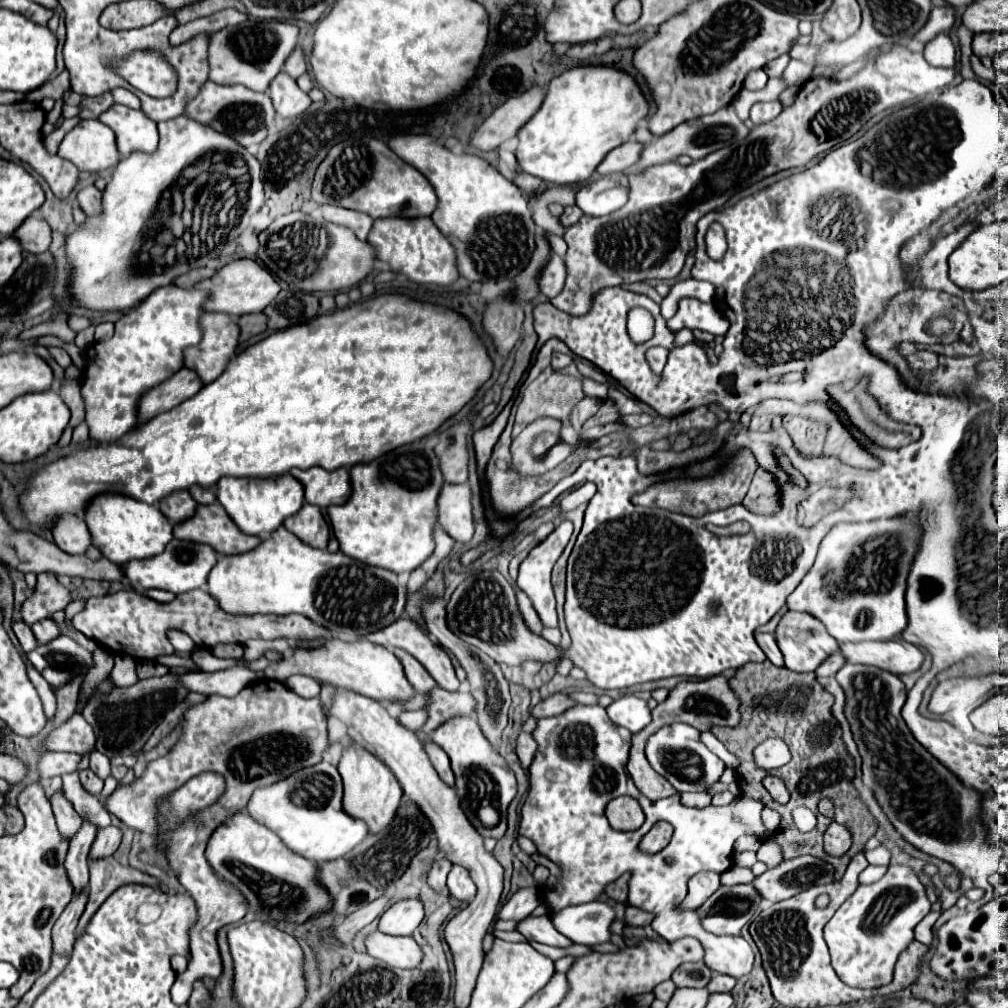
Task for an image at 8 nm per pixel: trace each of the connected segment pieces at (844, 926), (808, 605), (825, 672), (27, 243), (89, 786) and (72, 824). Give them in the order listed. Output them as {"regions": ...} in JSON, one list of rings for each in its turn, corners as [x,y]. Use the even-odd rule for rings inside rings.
{"regions":[[[[890,866],[878,882],[858,886],[824,928],[838,978],[854,988],[878,988],[892,982],[898,956],[914,940],[914,928],[928,912],[926,890],[908,866]]],[[[906,514],[886,520],[836,524],[822,540],[814,566],[800,580],[800,586],[796,586],[796,590],[788,596],[786,606],[822,620],[826,630],[840,644],[860,640],[892,640],[894,636],[902,634],[906,628],[906,578],[924,536],[924,520],[926,518],[912,518],[912,514]]],[[[840,652],[828,656],[818,668],[816,668],[816,676],[834,676],[842,666],[844,666],[844,656]]],[[[28,216],[20,224],[20,230],[16,230],[16,234],[12,234],[12,238],[16,238],[20,242],[22,250],[32,252],[32,254],[42,254],[50,246],[50,226],[40,218]]],[[[80,770],[80,780],[82,780],[82,786],[88,794],[92,796],[98,796],[102,792],[102,786],[104,782],[92,772],[92,770]]],[[[58,792],[54,798],[50,798],[50,804],[52,804],[52,810],[54,810],[54,816],[56,816],[58,830],[60,830],[62,838],[66,842],[70,842],[76,836],[76,832],[82,828],[82,818],[76,814],[76,810],[64,798],[62,792]]]]}

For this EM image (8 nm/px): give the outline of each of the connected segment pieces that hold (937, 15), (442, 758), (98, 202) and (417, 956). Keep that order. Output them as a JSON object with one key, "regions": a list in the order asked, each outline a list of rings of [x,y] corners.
{"regions":[[[[952,6],[932,8],[926,26],[924,26],[914,38],[916,38],[916,40],[922,40],[922,42],[930,42],[936,34],[940,34],[940,32],[948,32],[948,30],[952,28],[952,14],[954,14]]],[[[432,742],[426,744],[424,748],[426,748],[426,752],[428,752],[428,756],[430,756],[430,762],[432,762],[432,766],[436,768],[438,776],[440,776],[448,786],[454,786],[454,774],[452,774],[450,760],[448,760],[446,752],[444,752],[440,746],[432,744]]],[[[96,186],[82,188],[82,190],[78,192],[78,206],[82,208],[82,212],[84,212],[86,216],[100,214],[100,210],[102,210],[102,192],[100,192]]],[[[380,930],[366,938],[366,950],[394,968],[416,968],[422,960],[422,950],[412,936],[390,936]]]]}

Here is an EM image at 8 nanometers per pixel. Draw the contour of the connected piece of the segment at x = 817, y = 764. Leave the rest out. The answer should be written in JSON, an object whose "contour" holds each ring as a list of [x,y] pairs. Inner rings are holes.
{"contour":[[[768,660],[762,664],[744,664],[742,668],[736,670],[736,674],[732,678],[728,678],[728,684],[732,686],[734,694],[740,698],[740,726],[734,726],[734,728],[712,726],[712,734],[732,754],[736,754],[736,758],[740,758],[740,770],[736,770],[740,794],[746,798],[760,800],[764,806],[776,810],[782,816],[780,826],[768,838],[774,840],[782,848],[782,854],[786,860],[794,858],[794,856],[804,856],[804,854],[822,858],[824,862],[830,862],[834,866],[834,870],[836,870],[834,882],[840,880],[844,876],[844,870],[846,870],[850,858],[864,850],[864,844],[874,836],[878,826],[876,826],[876,820],[872,818],[872,814],[860,802],[856,788],[852,786],[854,760],[846,752],[846,746],[840,738],[840,728],[830,714],[830,706],[834,704],[834,698],[816,682],[814,674],[798,674],[788,668],[776,668]],[[766,738],[782,738],[792,752],[792,760],[774,772],[758,770],[754,766],[754,758],[752,758],[752,750]],[[768,774],[778,776],[786,784],[786,788],[790,792],[788,804],[778,804],[772,800],[772,796],[768,792],[762,792],[762,780]],[[822,798],[830,798],[834,804],[832,822],[846,826],[852,834],[852,848],[842,858],[832,858],[822,848],[822,836],[824,836],[826,828],[830,826],[830,818],[826,818],[818,812],[818,802]],[[796,806],[806,806],[816,814],[816,818],[818,818],[816,830],[804,834],[794,826],[792,810]]]}

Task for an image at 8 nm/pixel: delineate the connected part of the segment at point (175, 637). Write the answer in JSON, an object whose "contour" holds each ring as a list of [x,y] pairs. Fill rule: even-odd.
{"contour":[[[168,630],[168,640],[174,646],[176,654],[190,654],[194,648],[194,642],[188,638],[188,634],[180,632],[180,630]]]}

